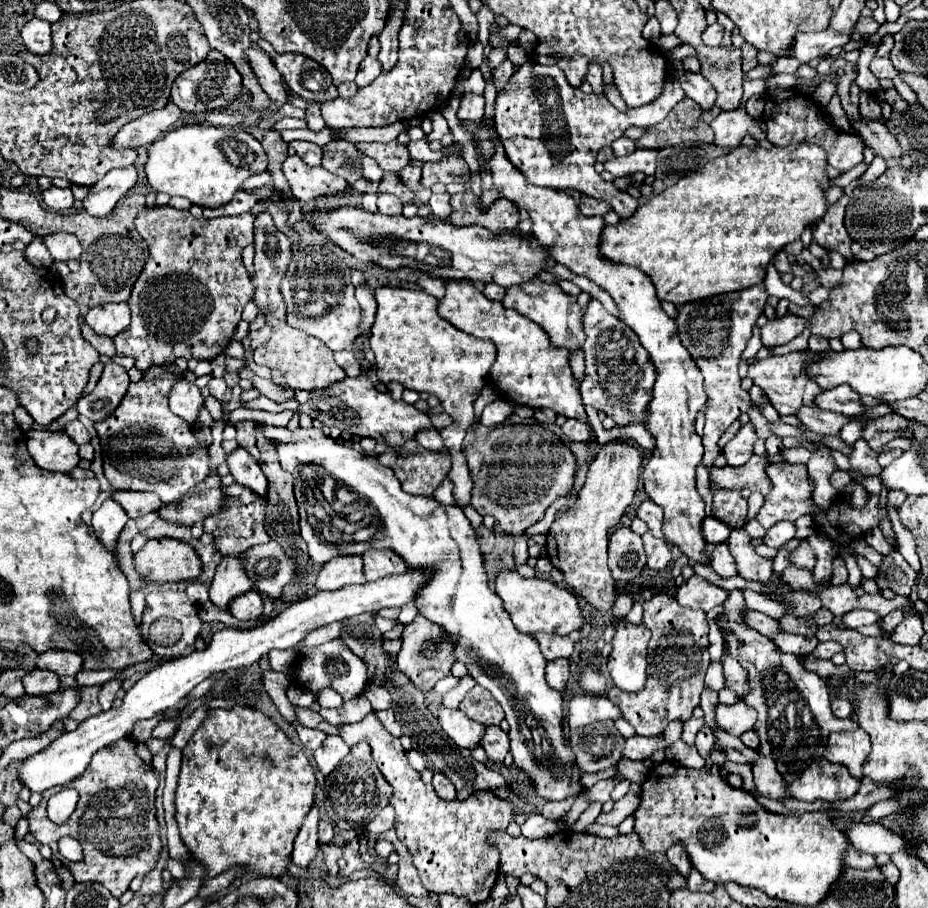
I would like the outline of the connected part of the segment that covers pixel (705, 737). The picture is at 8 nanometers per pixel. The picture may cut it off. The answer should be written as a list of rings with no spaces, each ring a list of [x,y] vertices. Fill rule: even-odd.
[[[704,724],[702,730],[696,734],[694,744],[696,744],[700,756],[702,756],[702,758],[708,758],[710,748],[712,748],[712,744],[714,744],[714,730],[712,730],[708,724]]]

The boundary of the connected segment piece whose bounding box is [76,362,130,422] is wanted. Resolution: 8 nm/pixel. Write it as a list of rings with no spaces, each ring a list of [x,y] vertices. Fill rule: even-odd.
[[[108,362],[96,388],[76,404],[78,414],[90,418],[92,422],[108,418],[124,398],[128,384],[130,384],[128,372],[122,366]]]

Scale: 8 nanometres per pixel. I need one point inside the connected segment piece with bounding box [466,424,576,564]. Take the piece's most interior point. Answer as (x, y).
(516, 476)

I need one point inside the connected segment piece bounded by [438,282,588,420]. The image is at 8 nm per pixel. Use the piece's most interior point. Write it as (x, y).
(529, 371)

